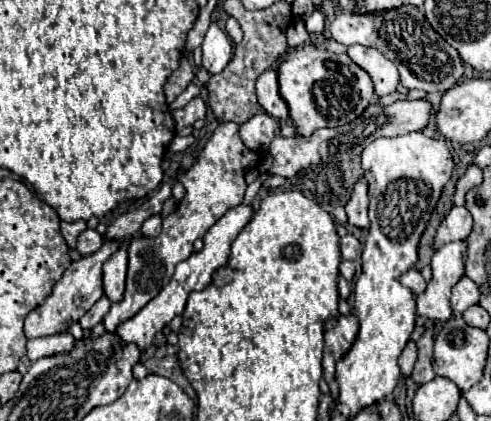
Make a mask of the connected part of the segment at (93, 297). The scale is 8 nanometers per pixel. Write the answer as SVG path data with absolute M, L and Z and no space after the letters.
M106 240L98 252L84 256L78 262L72 262L70 268L64 272L64 276L56 282L56 286L54 286L52 294L46 298L46 302L28 314L28 318L24 322L26 338L62 334L68 330L68 326L72 322L78 322L102 298L102 294L104 294L104 290L102 290L102 266L120 246L122 244L118 240Z

